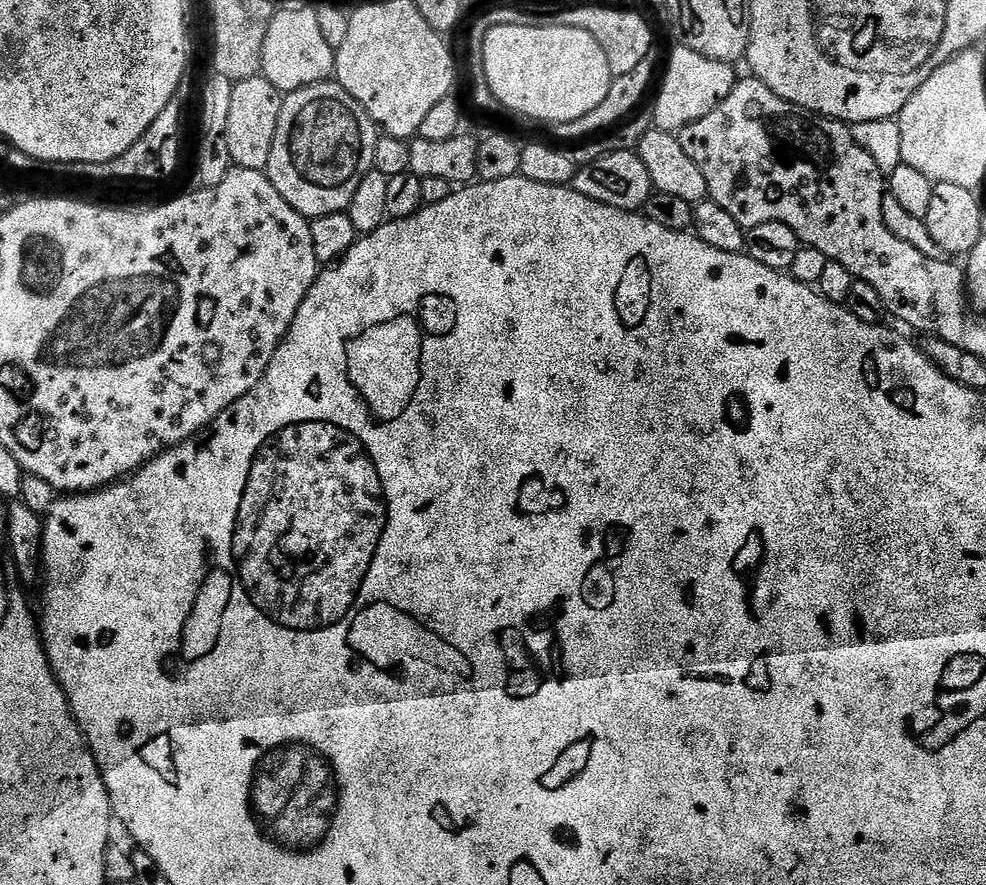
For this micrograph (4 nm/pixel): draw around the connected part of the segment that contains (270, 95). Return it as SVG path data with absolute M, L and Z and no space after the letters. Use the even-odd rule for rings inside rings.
M263 74L235 81L232 89L234 95L230 98L230 119L226 125L230 158L237 168L264 172L270 162L270 146L274 146L274 133L278 131L278 114L282 114L284 96Z

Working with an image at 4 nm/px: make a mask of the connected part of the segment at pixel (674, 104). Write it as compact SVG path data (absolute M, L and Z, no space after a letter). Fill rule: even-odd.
M683 46L668 60L668 69L664 72L664 85L656 96L655 127L664 132L679 133L680 129L706 118L730 94L738 79L737 70L726 62L718 62L698 54Z

